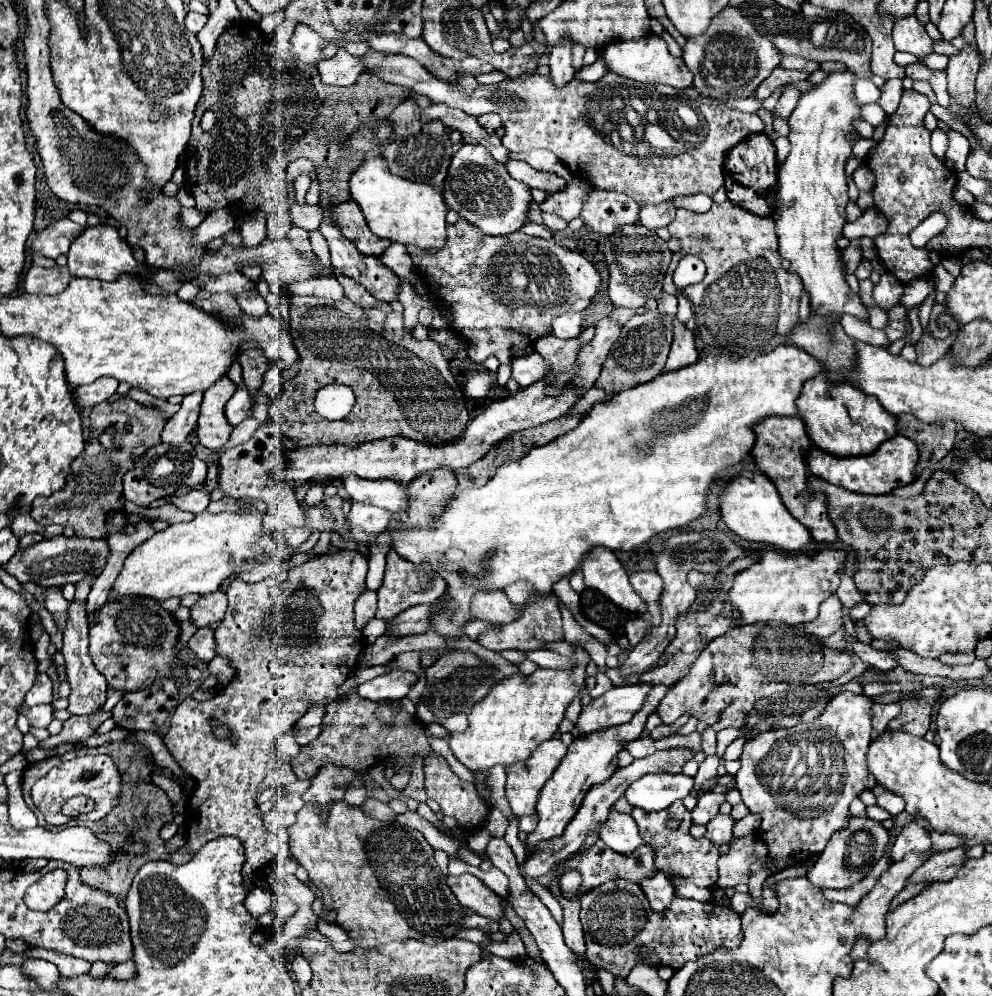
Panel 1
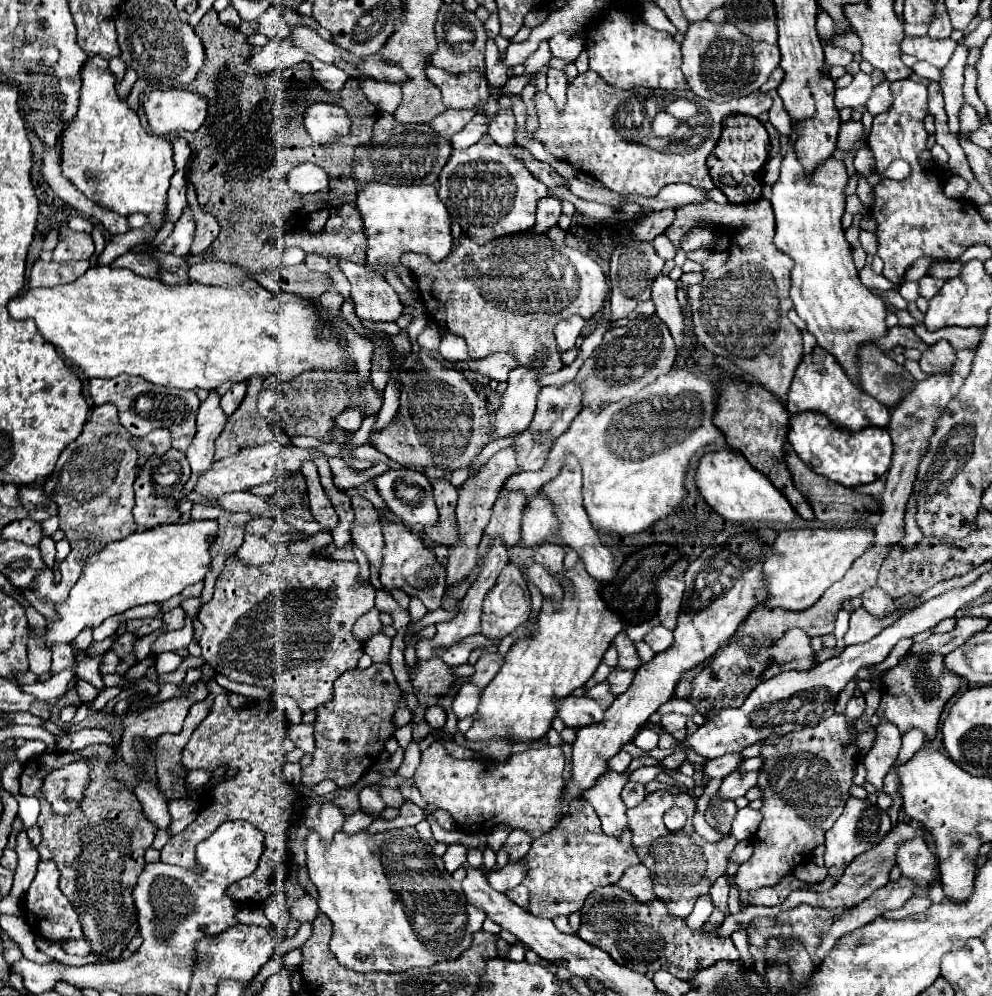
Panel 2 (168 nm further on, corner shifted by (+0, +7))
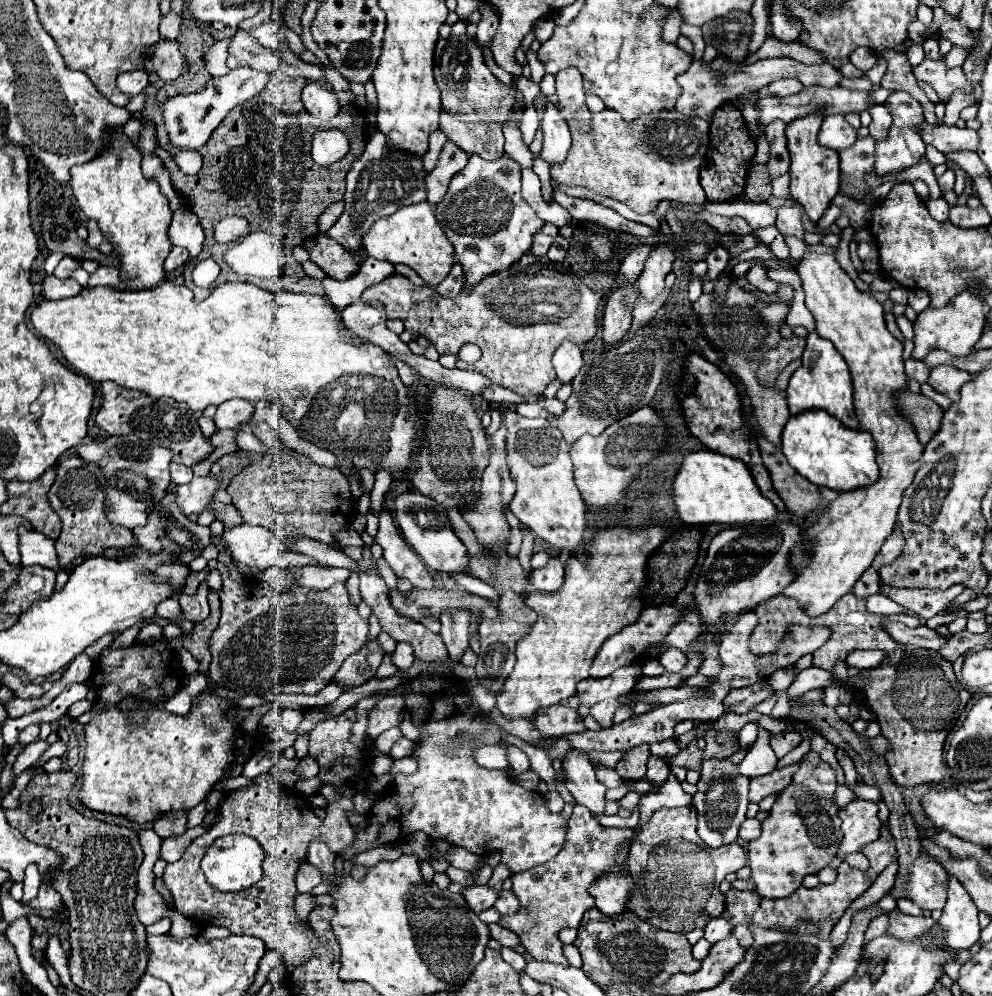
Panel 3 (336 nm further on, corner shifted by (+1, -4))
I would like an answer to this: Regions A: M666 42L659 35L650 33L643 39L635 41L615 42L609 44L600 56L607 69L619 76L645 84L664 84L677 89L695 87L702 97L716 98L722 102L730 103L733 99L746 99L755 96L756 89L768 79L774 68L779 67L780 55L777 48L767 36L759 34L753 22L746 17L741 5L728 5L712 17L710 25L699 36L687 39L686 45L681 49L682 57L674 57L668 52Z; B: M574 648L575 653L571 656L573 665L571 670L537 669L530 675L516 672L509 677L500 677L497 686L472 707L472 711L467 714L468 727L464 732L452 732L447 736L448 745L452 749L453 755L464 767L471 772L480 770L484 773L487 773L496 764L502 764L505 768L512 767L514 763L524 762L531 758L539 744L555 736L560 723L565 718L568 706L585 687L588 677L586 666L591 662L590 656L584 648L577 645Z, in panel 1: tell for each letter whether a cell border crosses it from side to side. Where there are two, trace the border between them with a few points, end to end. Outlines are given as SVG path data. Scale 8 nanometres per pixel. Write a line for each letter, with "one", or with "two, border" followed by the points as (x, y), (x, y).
A: two, border (682, 57), (684, 64), (692, 75), (692, 85)
B: one

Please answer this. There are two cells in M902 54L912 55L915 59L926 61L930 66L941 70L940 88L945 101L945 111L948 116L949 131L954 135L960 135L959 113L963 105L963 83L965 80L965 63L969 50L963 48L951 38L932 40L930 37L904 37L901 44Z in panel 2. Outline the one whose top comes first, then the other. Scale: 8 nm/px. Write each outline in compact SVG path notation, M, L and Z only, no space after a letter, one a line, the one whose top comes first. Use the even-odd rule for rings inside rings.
M904 37L901 44L902 54L912 55L915 59L926 61L937 70L944 69L954 56L957 42L951 38L932 40L930 37Z
M957 44L954 56L940 73L940 88L945 101L949 131L960 135L959 113L963 105L963 83L965 80L965 63L969 50Z

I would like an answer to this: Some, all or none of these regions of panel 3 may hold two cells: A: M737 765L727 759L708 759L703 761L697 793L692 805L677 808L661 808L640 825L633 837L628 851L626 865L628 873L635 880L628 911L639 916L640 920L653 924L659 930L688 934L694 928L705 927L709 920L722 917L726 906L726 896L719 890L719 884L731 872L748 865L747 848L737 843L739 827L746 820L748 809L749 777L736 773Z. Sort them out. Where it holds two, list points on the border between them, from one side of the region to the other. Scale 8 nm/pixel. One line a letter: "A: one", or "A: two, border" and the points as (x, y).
A: two, border (693, 805), (697, 816), (696, 833), (705, 843), (711, 847), (719, 847), (736, 841)

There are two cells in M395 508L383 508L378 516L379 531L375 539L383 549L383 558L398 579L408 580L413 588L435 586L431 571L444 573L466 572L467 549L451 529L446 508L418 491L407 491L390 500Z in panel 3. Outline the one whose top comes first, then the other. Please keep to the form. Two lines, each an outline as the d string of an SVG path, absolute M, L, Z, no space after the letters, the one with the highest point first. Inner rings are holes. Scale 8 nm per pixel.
M407 491L390 500L395 508L390 508L392 517L402 533L405 541L412 546L420 556L424 566L431 571L444 573L466 572L468 559L467 549L451 529L447 519L446 508L437 504L437 501L418 491Z
M385 507L378 516L379 531L375 539L383 549L383 558L395 572L398 579L408 580L413 588L430 589L435 586L435 578L420 556L402 537L391 510Z

